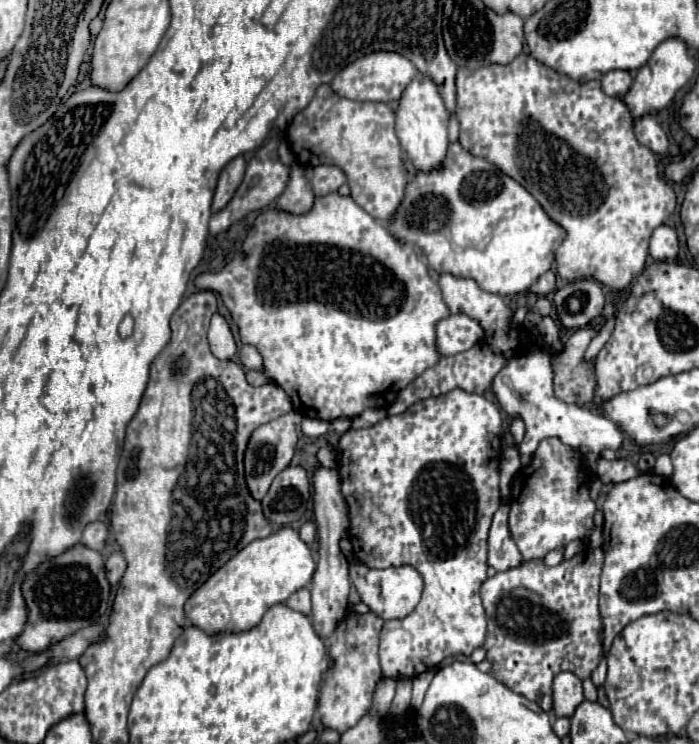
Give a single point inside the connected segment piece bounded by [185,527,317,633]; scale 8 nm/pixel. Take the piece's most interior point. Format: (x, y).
(268, 571)

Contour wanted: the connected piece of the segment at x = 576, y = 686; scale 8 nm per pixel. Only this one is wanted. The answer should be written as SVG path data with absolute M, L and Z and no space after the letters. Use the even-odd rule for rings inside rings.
M563 671L553 681L553 711L557 717L571 717L575 707L583 703L583 687L581 679L571 673Z

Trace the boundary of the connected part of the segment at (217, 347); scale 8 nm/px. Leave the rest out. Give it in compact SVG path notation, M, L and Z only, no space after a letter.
M215 313L211 317L207 337L209 337L211 351L217 359L233 359L233 355L237 353L237 345L233 339L233 333L231 333L231 329L221 313Z

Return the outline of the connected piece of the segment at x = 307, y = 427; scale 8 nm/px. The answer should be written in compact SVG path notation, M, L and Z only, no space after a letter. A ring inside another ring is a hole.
M305 417L303 423L301 423L301 429L309 437L321 437L321 435L329 433L329 423L321 421L321 419L309 419L309 417Z

